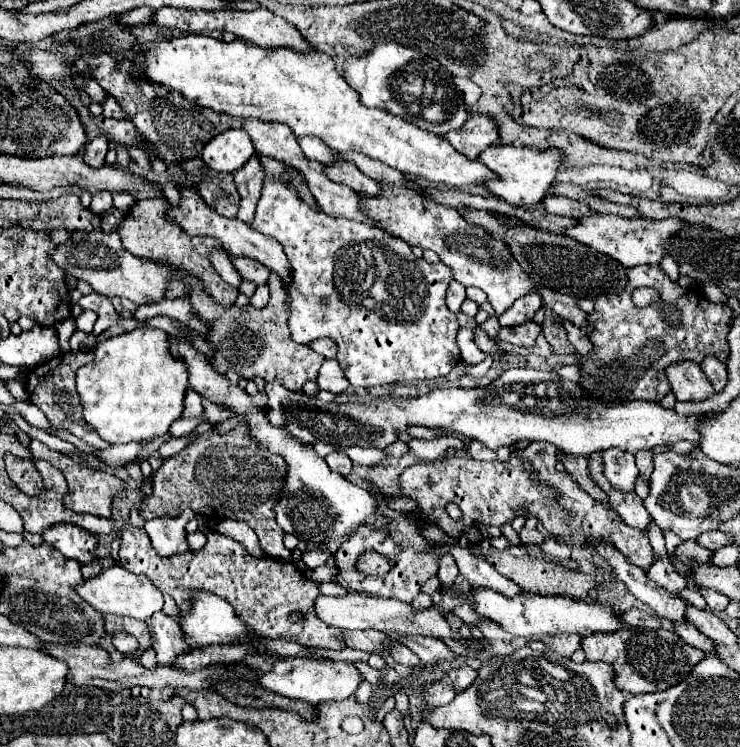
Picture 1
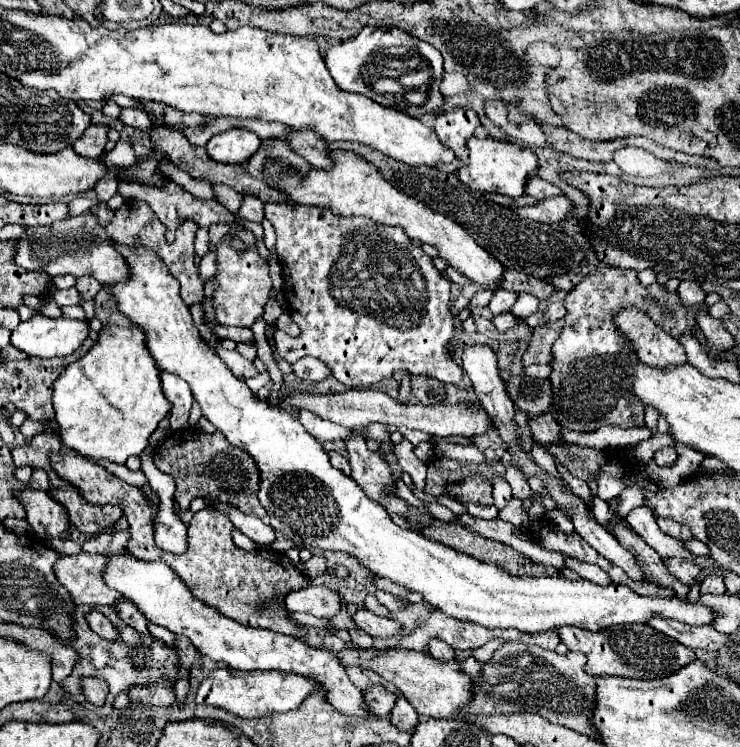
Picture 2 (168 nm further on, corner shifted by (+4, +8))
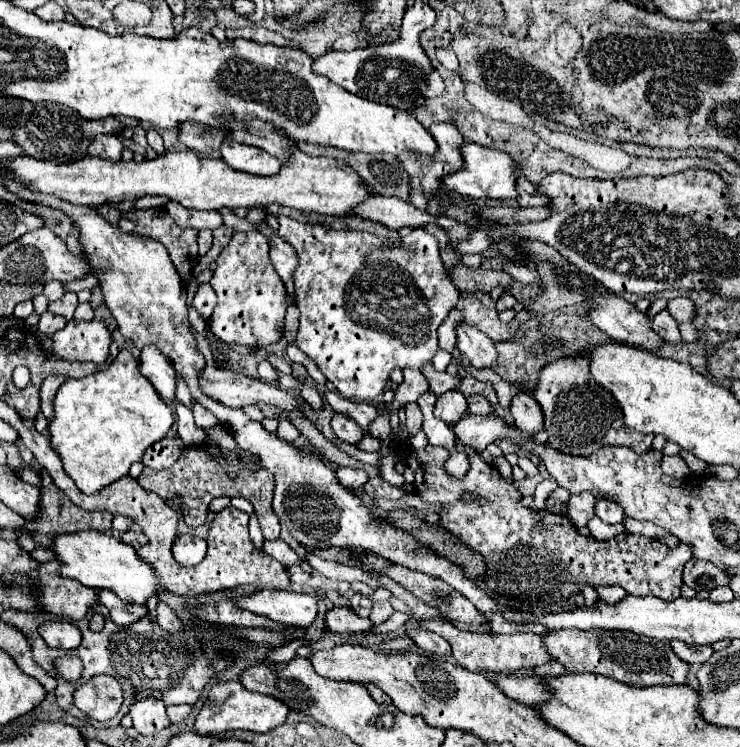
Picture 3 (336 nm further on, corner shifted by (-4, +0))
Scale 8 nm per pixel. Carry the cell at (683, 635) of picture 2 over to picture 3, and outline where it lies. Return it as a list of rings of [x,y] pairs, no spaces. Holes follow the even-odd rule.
[[[672,640],[670,646],[678,654],[678,658],[684,660],[686,664],[698,664],[700,666],[700,664],[704,664],[712,656],[712,646],[702,650],[702,648],[692,648],[688,644],[680,644],[680,640]]]

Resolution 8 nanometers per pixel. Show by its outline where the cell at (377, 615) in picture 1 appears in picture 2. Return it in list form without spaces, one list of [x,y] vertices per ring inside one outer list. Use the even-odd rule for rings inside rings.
[[[310,586],[288,592],[284,604],[290,612],[308,612],[318,618],[334,618],[342,608],[342,598],[336,590],[326,586]]]

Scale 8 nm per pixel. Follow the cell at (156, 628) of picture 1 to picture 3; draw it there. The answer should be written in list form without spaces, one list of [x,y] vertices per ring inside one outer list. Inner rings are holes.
[[[98,590],[96,594],[98,594],[100,604],[104,604],[110,610],[110,618],[118,626],[128,626],[130,622],[136,622],[136,620],[140,620],[146,614],[146,606],[142,606],[142,604],[128,604],[128,602],[120,600],[114,592]]]

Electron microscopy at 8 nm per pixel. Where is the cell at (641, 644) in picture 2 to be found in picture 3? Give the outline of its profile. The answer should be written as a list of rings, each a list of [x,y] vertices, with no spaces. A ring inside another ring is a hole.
[[[554,630],[542,634],[546,652],[558,660],[568,672],[592,672],[614,678],[630,686],[656,686],[656,684],[684,684],[688,664],[684,664],[670,648],[668,642],[658,642],[648,636],[622,632],[622,630]]]

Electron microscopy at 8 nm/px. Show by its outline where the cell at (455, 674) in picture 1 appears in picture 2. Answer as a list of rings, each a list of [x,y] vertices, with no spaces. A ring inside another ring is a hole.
[[[434,640],[434,642],[430,644],[430,656],[434,656],[434,658],[440,660],[440,662],[452,662],[452,658],[456,660],[456,652],[454,652],[448,644],[438,642],[438,640]]]

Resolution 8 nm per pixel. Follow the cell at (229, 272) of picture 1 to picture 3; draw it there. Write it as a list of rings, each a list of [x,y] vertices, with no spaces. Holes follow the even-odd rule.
[[[200,230],[198,232],[198,250],[200,250],[200,256],[204,256],[210,246],[212,246],[212,230]]]

